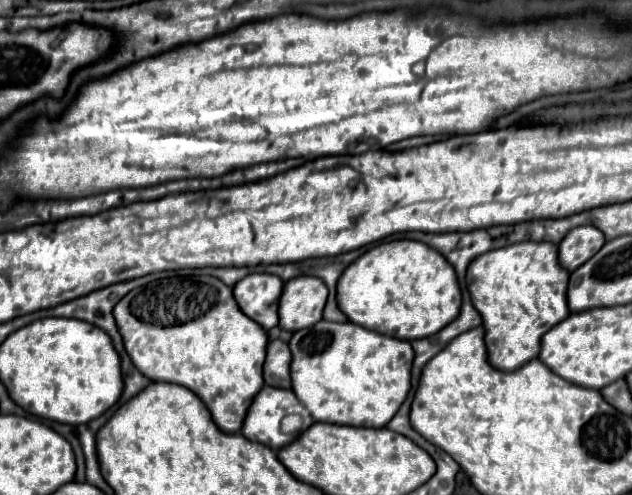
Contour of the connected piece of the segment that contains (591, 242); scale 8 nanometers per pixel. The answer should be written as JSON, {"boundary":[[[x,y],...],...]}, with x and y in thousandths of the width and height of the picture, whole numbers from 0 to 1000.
{"boundary":[[[915,457],[896,473],[896,481],[886,489],[886,533],[908,549],[924,529],[930,529],[959,489],[956,473],[943,457]]]}

